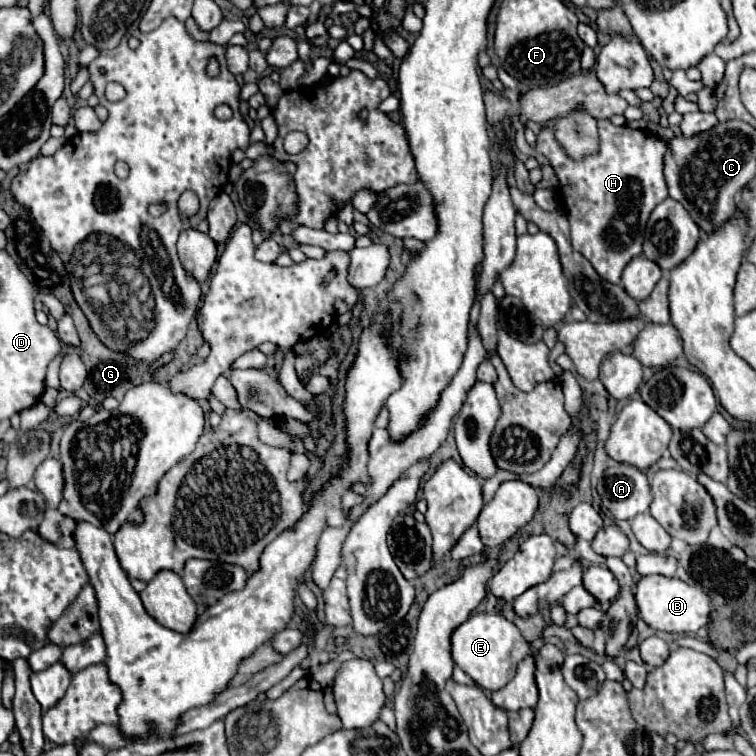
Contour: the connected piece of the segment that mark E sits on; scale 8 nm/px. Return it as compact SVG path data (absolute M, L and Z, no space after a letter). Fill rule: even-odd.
M485 612L471 614L469 620L453 632L451 642L453 642L451 654L455 664L467 676L471 676L479 688L493 692L509 684L515 676L517 664L531 654L531 646L521 636L519 628L501 614L485 614Z

